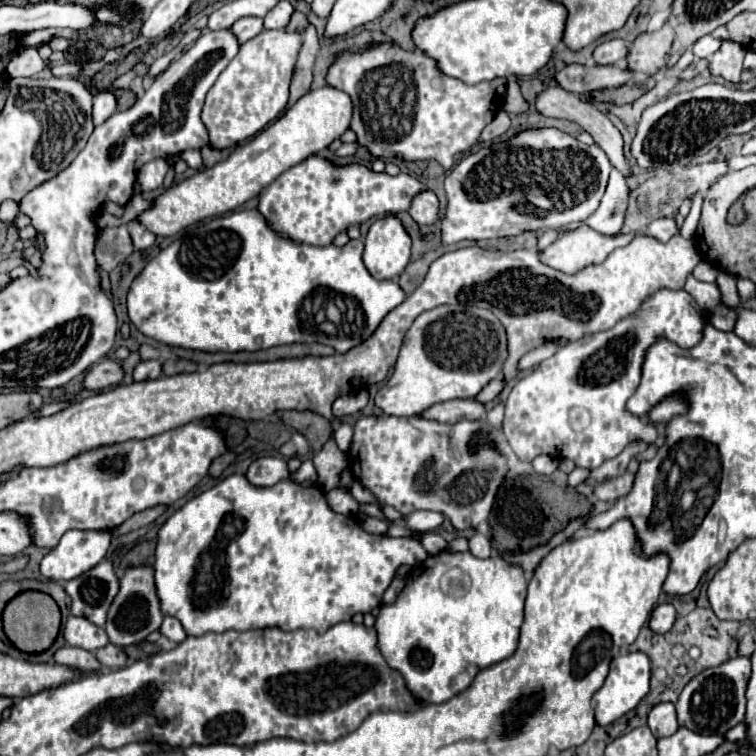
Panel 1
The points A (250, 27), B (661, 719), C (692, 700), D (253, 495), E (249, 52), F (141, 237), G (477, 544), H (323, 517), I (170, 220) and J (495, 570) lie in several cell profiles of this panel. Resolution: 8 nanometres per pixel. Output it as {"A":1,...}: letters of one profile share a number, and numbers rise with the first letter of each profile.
{"A":1,"B":2,"C":3,"D":4,"E":5,"F":6,"G":7,"H":4,"I":8,"J":9}

